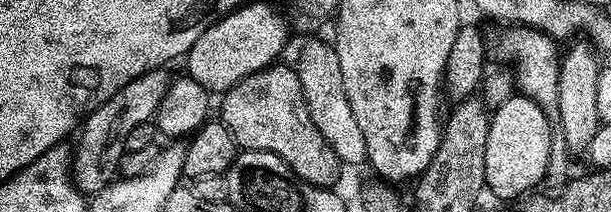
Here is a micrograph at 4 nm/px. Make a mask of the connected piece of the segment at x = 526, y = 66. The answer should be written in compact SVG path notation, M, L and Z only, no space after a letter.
M520 24L507 26L500 30L503 31L496 36L494 42L492 40L490 43L490 57L497 62L512 64L516 89L524 97L538 104L539 108L543 110L544 116L547 117L547 124L551 130L551 145L542 187L548 191L557 190L564 186L571 176L571 171L569 171L571 151L567 148L567 140L564 139L563 126L560 123L559 68L561 52L560 49L557 50L558 43L544 31Z

